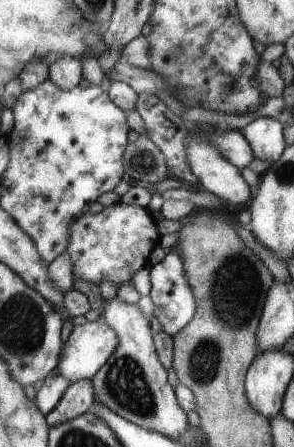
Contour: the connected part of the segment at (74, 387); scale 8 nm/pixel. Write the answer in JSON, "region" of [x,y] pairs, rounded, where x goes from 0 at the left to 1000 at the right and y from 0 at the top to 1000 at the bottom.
{"region":[[[310,850],[241,855],[214,875],[214,886],[197,902],[153,928],[160,953],[207,949],[286,924],[320,902],[320,884]]]}

